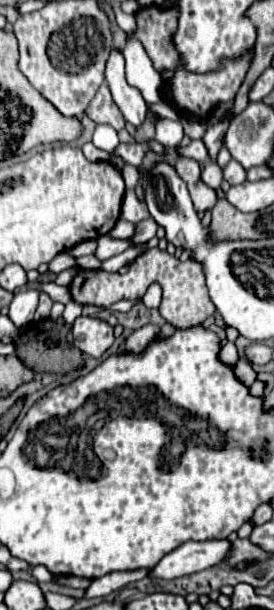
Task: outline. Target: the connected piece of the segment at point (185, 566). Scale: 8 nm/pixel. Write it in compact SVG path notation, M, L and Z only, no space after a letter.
M228 539L186 541L180 547L176 547L172 553L162 557L150 575L158 579L176 579L176 577L192 575L226 561L230 549L232 543Z

